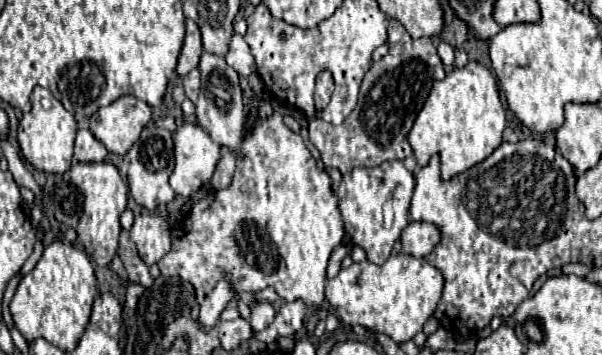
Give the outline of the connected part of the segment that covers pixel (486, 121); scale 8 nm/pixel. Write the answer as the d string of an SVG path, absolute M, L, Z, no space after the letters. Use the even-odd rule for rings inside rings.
M469 61L463 69L453 69L443 81L433 85L433 91L417 115L407 139L419 167L429 163L431 149L435 149L433 153L441 157L441 179L449 181L479 161L485 161L493 149L501 145L503 129L505 107L499 99L497 81L487 67Z

